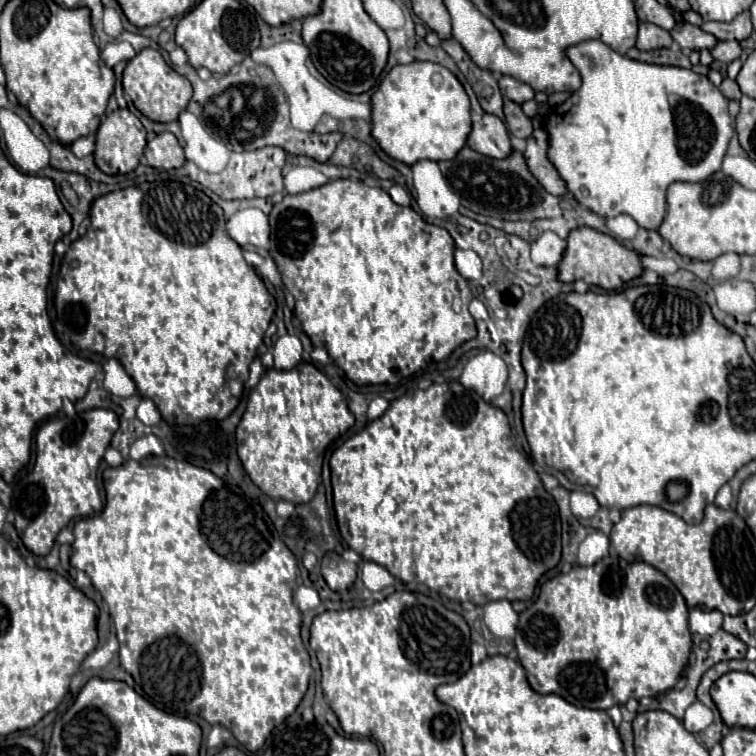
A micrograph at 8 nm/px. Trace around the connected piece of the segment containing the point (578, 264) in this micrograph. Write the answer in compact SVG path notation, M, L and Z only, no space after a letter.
M582 227L582 229L574 229L566 241L568 241L568 247L558 267L558 277L564 283L574 283L578 279L584 279L588 285L596 285L612 291L612 289L620 289L624 283L644 273L640 255L634 249L624 247L622 243L618 243L614 237L606 233L600 233L590 227Z

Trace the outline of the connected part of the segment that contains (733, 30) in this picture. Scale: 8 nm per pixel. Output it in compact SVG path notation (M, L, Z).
M742 11L740 15L736 15L730 23L706 21L702 25L702 29L708 31L708 33L712 33L716 39L736 39L736 41L742 41L742 39L750 37L750 33L754 31L748 11Z

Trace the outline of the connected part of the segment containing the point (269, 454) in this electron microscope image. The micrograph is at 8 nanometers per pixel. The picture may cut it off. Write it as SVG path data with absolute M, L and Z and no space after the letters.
M300 363L296 369L290 371L270 369L250 393L246 411L236 429L238 457L254 485L258 485L270 499L286 499L294 505L308 503L318 489L322 461L328 445L338 435L344 435L352 425L354 415L350 413L346 399L314 363Z

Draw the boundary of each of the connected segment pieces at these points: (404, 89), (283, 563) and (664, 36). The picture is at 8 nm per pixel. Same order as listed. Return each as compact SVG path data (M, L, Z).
M414 61L408 65L394 65L390 73L380 81L378 91L372 95L372 131L370 135L378 141L380 149L396 161L414 165L416 161L444 161L456 157L466 145L470 121L470 99L460 81L442 65L432 61Z
M160 456L152 457L152 459L142 459L142 461L132 461L132 459L128 459L128 461L122 463L120 467L108 467L108 469L102 473L102 477L104 477L106 505L104 505L104 509L102 509L98 515L92 515L92 517L86 517L86 519L76 521L76 525L74 525L74 537L76 537L76 539L74 539L74 545L72 545L74 551L72 551L70 563L72 563L72 567L84 571L84 573L92 579L94 589L102 595L102 599L104 599L106 605L108 605L108 611L110 611L110 617L112 617L112 621L114 621L116 635L118 635L118 641L120 641L120 663L122 663L122 667L134 677L134 681L144 689L146 697L148 697L148 699L154 703L154 707L158 707L160 711L166 711L166 713L172 713L172 715L200 715L200 717L204 717L210 725L224 725L226 729L230 729L232 735L238 739L238 743L246 747L246 751L258 751L258 749L264 745L266 737L272 733L272 729L274 729L276 725L280 725L288 715L292 715L292 713L296 711L298 703L302 701L302 697L304 697L304 693L306 693L306 689L308 689L308 681L310 681L310 675L312 675L310 655L306 653L304 643L302 643L302 637L300 637L302 613L300 613L300 609L298 609L298 607L294 605L294 601L292 601L292 593L294 593L294 589L296 589L296 569L298 569L296 557L294 557L292 551L282 543L282 539L278 537L276 529L274 529L274 527L270 525L270 521L264 517L262 507L260 507L258 503L250 501L250 499L242 493L240 487L232 487L232 497L228 497L228 495L230 495L230 487L228 487L220 477L216 477L212 471L208 471L208 469L194 467L194 465L190 465L188 461L176 461L176 459L170 459L168 456Z
M640 23L638 39L636 39L638 49L650 51L650 49L662 49L662 47L670 47L670 45L672 45L672 37L666 29L652 25L652 23Z

